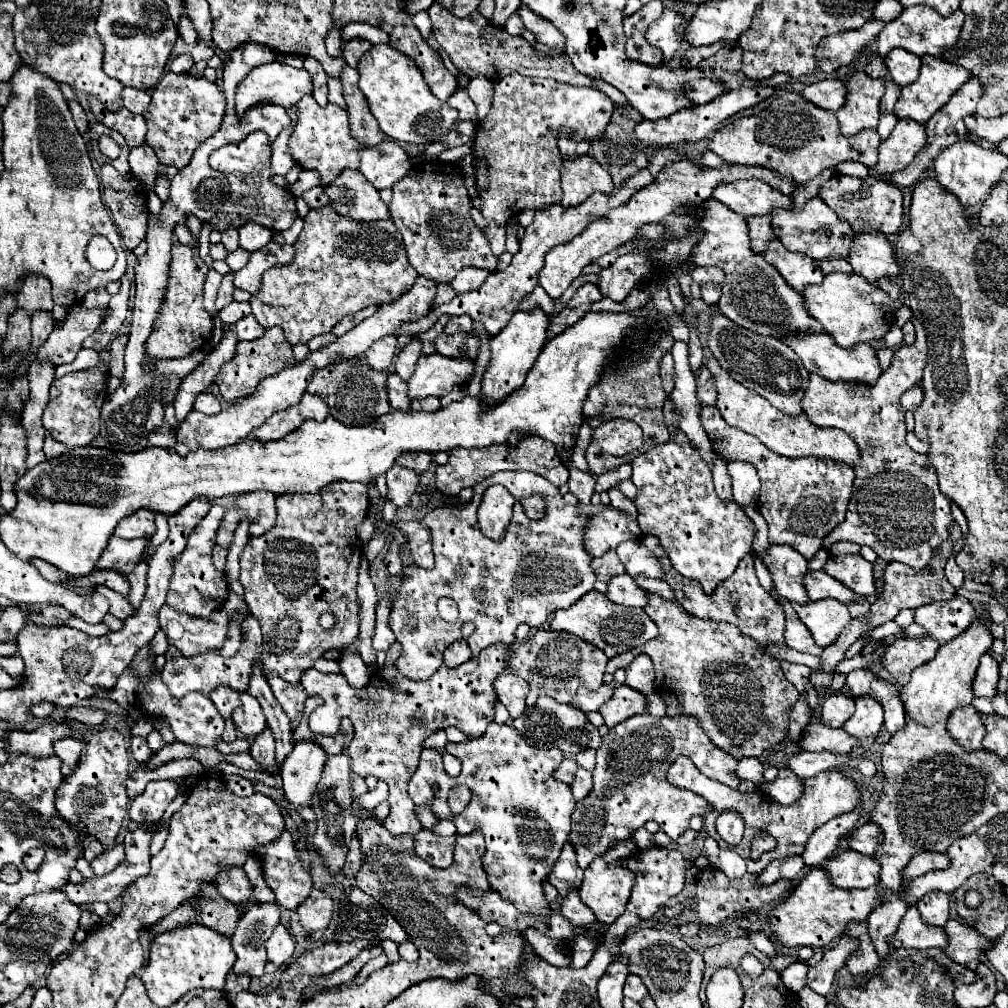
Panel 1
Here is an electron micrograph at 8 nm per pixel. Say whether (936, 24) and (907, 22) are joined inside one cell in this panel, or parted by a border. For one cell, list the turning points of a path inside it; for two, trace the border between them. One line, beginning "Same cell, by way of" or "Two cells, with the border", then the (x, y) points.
Same cell, by way of (922, 19)

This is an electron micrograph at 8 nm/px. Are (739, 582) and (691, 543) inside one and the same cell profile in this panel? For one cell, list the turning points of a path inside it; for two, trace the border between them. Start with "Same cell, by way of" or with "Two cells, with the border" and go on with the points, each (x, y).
Two cells, with the border (710, 594), (714, 592), (714, 589), (722, 581), (729, 579), (735, 573), (739, 562), (749, 555)

